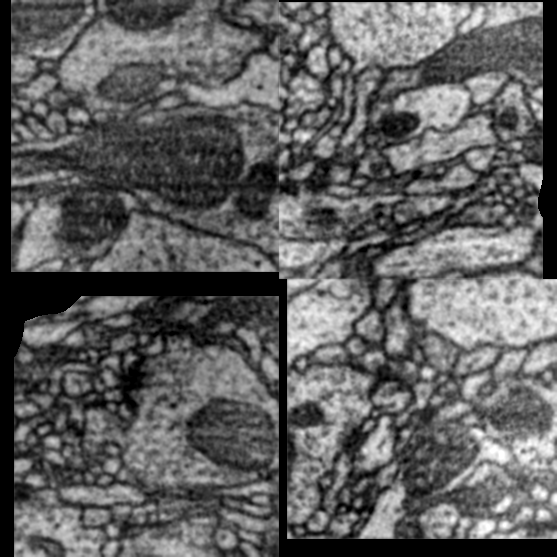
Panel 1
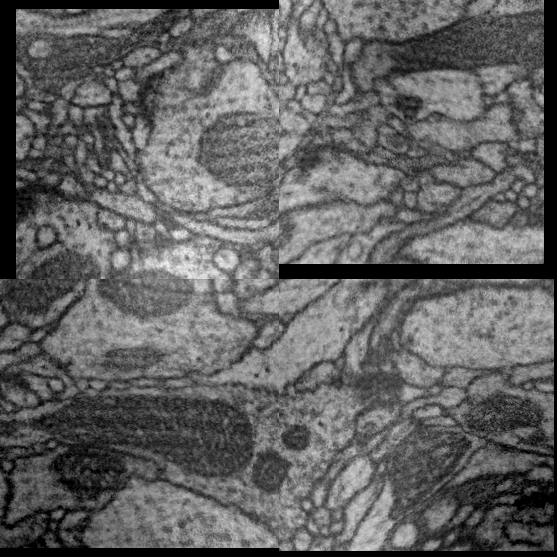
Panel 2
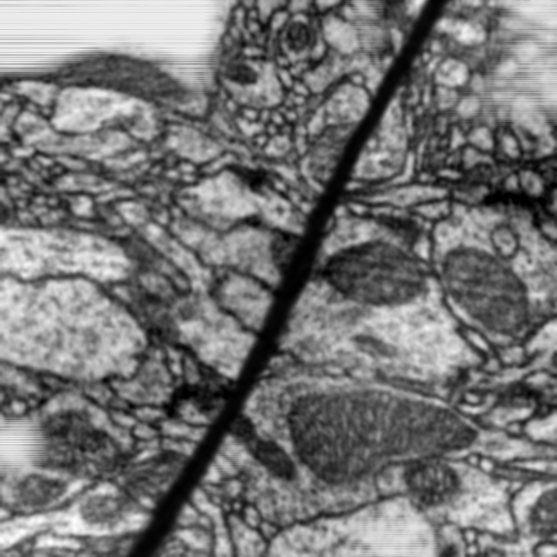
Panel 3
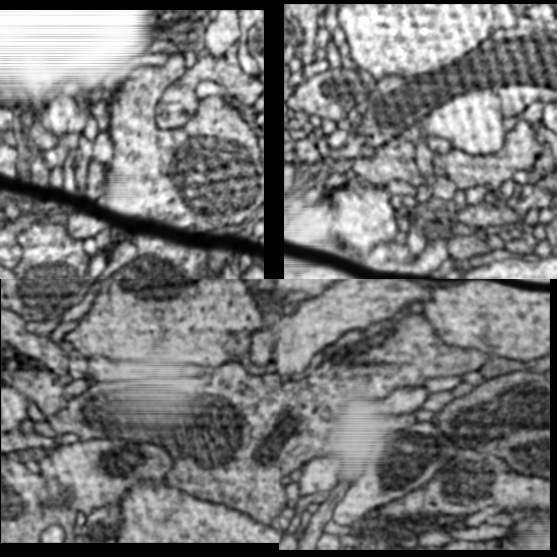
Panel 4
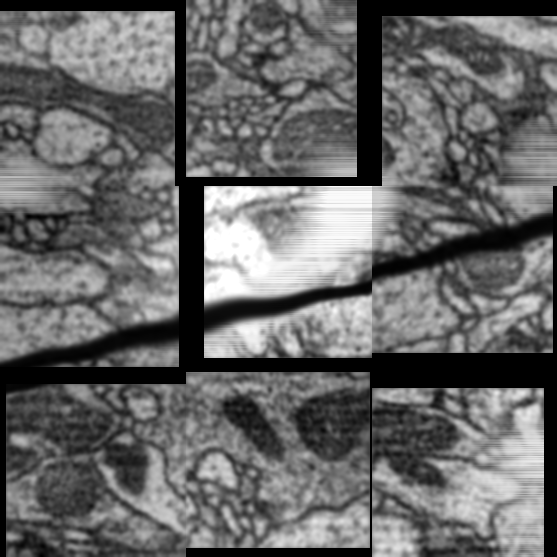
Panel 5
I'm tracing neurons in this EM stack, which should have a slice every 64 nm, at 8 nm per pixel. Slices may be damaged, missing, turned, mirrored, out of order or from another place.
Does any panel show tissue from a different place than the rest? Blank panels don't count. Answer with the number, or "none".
none

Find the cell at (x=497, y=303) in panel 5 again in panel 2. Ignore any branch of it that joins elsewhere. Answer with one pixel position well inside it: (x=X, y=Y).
(x=16, y=335)

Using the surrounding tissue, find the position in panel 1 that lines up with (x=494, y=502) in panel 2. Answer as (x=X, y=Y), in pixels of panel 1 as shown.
(x=486, y=529)

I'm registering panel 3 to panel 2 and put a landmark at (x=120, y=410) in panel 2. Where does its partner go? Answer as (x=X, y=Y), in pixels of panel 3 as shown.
(x=409, y=416)

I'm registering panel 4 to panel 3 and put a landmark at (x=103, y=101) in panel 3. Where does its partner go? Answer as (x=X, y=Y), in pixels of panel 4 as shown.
(x=454, y=114)

